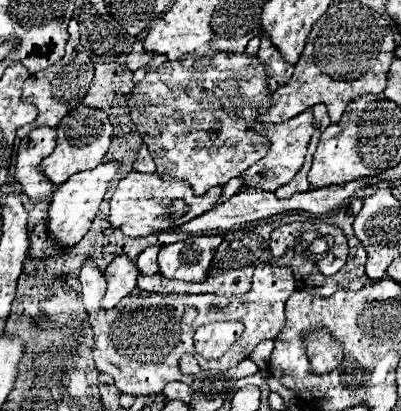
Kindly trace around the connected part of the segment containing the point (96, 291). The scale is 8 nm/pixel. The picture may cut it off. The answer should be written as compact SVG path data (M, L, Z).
M87 259L83 263L83 275L81 275L81 289L87 307L99 307L101 297L105 295L105 277L101 271L95 269L93 261Z

